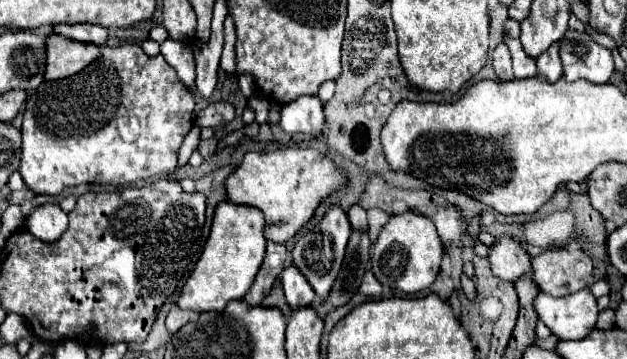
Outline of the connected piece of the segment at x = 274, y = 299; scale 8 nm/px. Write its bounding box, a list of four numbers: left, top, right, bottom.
[262,281,292,317]

